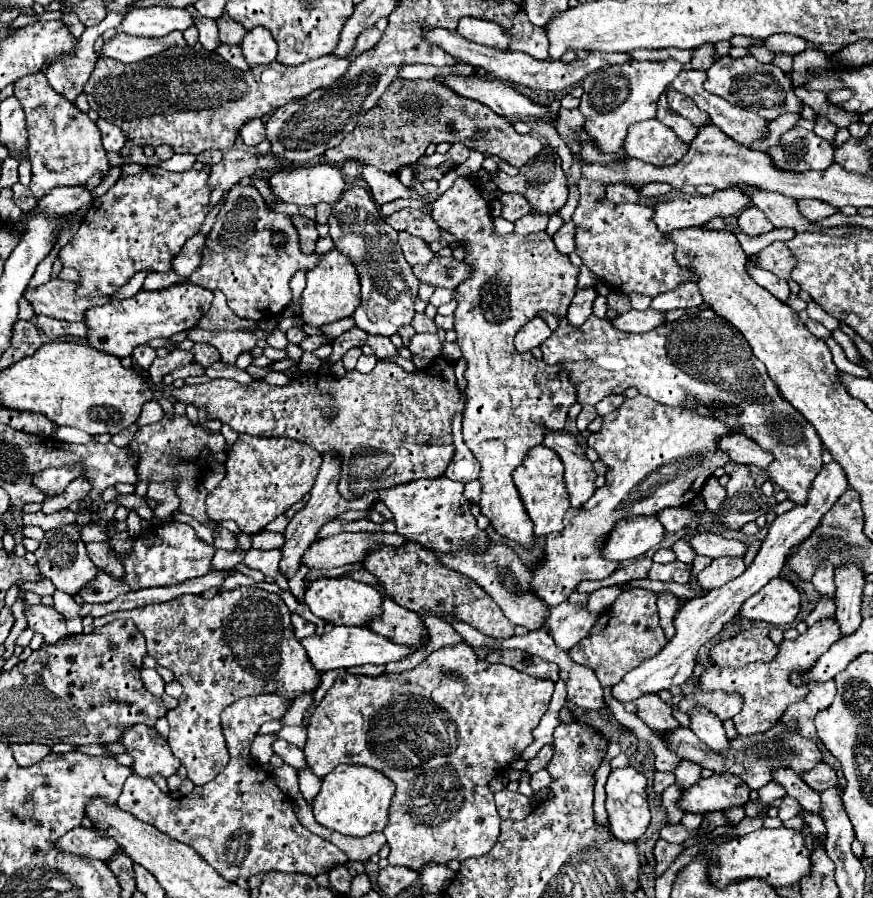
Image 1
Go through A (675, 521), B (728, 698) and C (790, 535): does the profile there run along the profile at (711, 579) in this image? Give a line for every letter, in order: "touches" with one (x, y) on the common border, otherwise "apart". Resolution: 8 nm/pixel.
A: apart
B: apart
C: touches (729, 581)

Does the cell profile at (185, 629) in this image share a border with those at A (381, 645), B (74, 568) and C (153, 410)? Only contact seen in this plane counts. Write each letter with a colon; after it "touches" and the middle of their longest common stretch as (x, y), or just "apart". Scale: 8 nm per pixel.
A: touches (307, 657)
B: apart
C: apart

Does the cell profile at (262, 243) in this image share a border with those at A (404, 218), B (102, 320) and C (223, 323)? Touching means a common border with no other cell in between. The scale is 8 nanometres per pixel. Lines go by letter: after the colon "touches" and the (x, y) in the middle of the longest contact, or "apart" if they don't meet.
A: apart
B: touches (199, 285)
C: touches (231, 308)

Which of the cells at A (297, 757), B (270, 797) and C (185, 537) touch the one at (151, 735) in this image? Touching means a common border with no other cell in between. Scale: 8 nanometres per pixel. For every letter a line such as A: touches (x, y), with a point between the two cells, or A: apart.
A: apart
B: touches (141, 775)
C: apart

